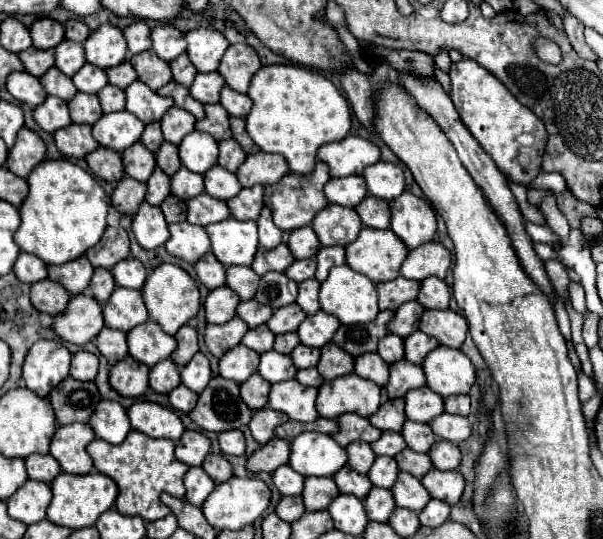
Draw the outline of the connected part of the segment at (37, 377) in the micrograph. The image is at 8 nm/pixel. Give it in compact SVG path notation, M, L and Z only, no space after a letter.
M37 340L23 364L23 380L29 390L47 398L69 376L71 352L57 340Z

